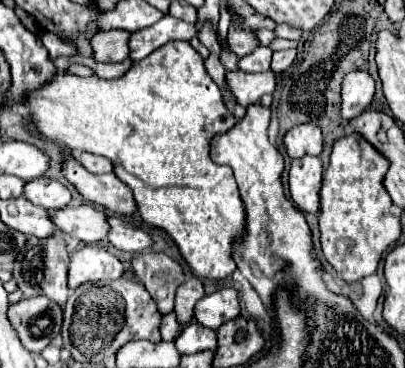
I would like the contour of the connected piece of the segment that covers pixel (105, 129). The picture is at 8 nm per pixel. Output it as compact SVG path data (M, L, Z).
M169 41L165 47L153 51L153 55L145 57L143 61L137 61L131 65L131 69L119 77L119 79L99 79L97 75L93 77L77 77L77 75L65 75L65 73L57 73L57 79L53 79L53 83L49 83L49 87L45 87L45 91L37 91L37 95L33 95L33 103L29 103L29 111L33 111L33 123L37 127L37 131L41 131L47 139L59 143L59 145L65 145L69 149L73 149L75 153L77 151L89 151L89 153L97 153L97 155L103 155L107 159L113 161L113 173L131 187L133 191L133 197L135 197L135 203L137 203L137 211L141 213L143 221L149 223L149 225L155 225L155 227L161 227L163 231L167 231L173 241L177 243L183 259L189 263L191 271L197 275L197 277L207 277L207 279L225 279L229 277L233 271L235 271L235 261L231 257L231 251L233 251L233 241L239 239L243 235L243 203L241 203L241 197L239 197L239 189L235 185L235 179L233 179L233 173L231 173L231 167L225 167L225 165L215 165L211 159L209 159L209 145L211 145L211 139L213 135L219 135L219 133L227 133L229 127L233 127L237 123L237 119L233 117L233 113L227 111L225 107L225 101L223 101L223 95L221 95L221 89L219 85L209 77L209 73L205 71L203 67L203 59L201 55L187 43L187 41Z

